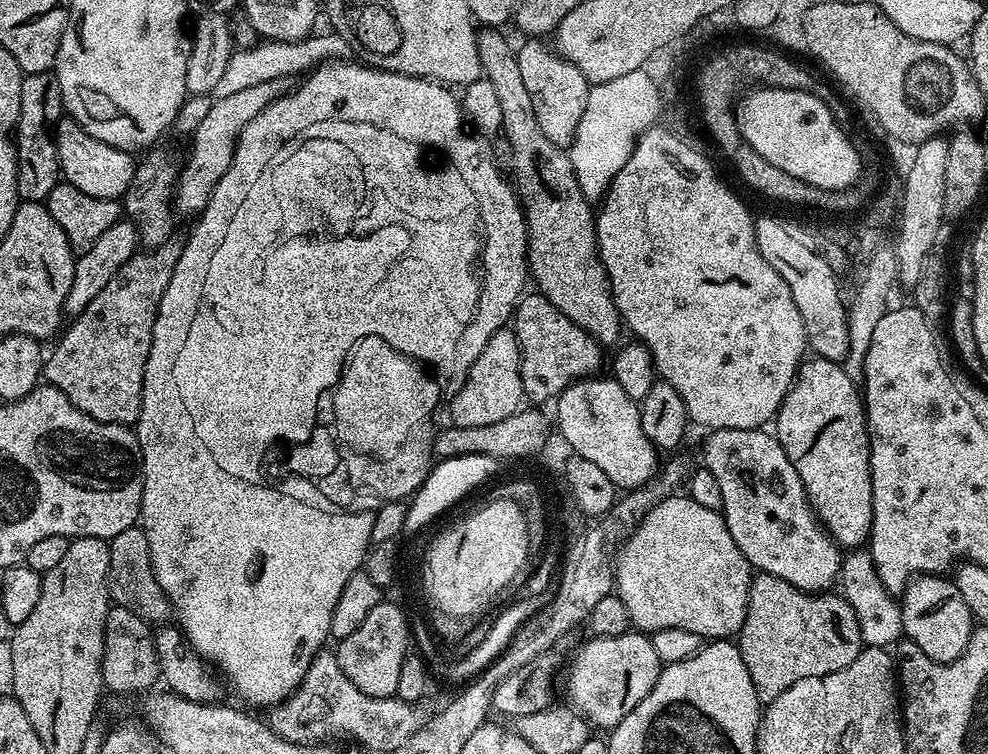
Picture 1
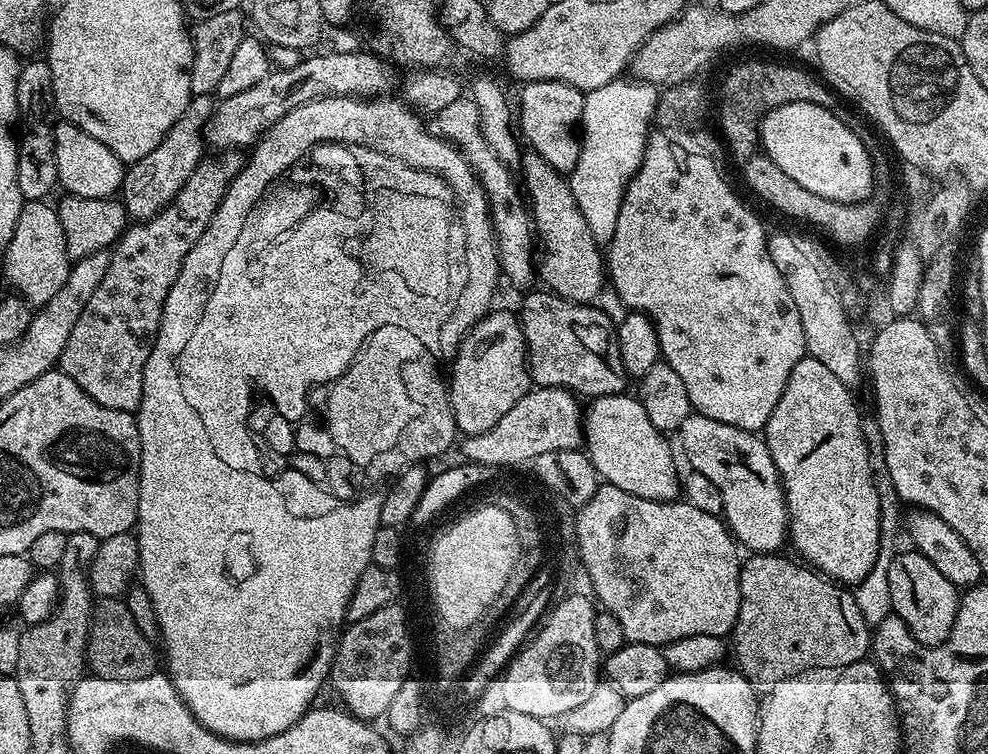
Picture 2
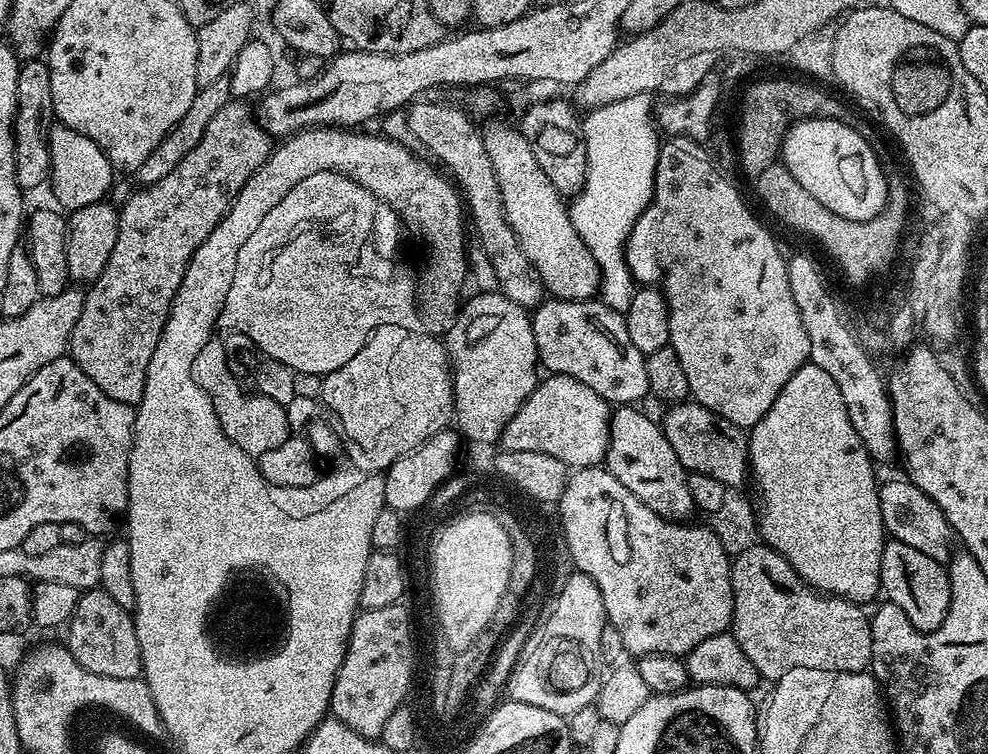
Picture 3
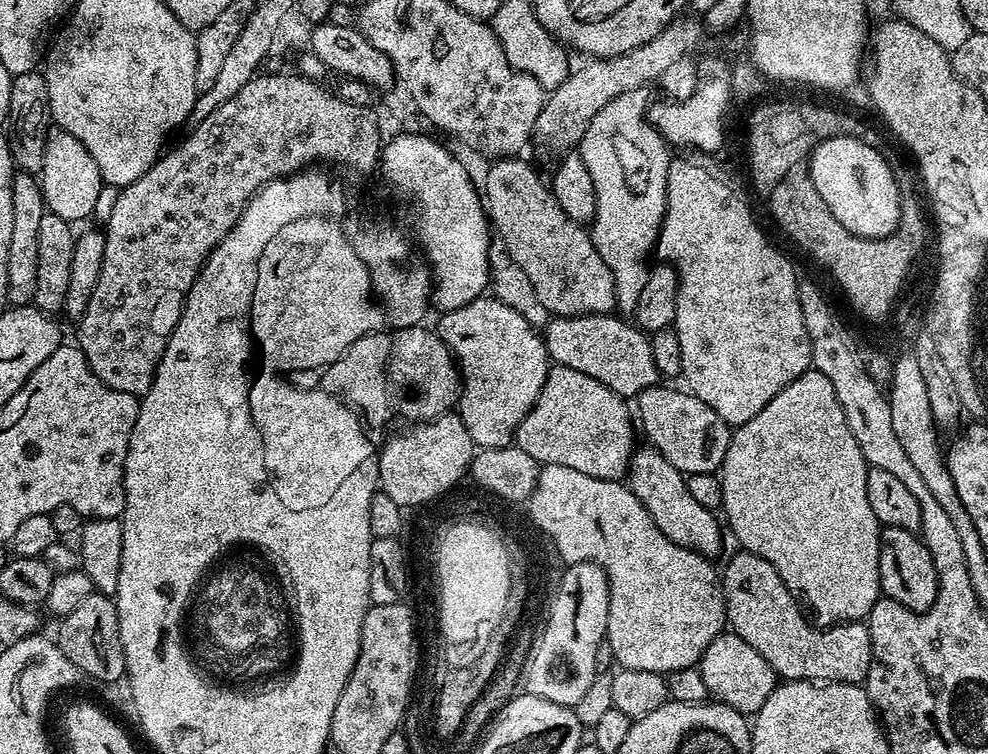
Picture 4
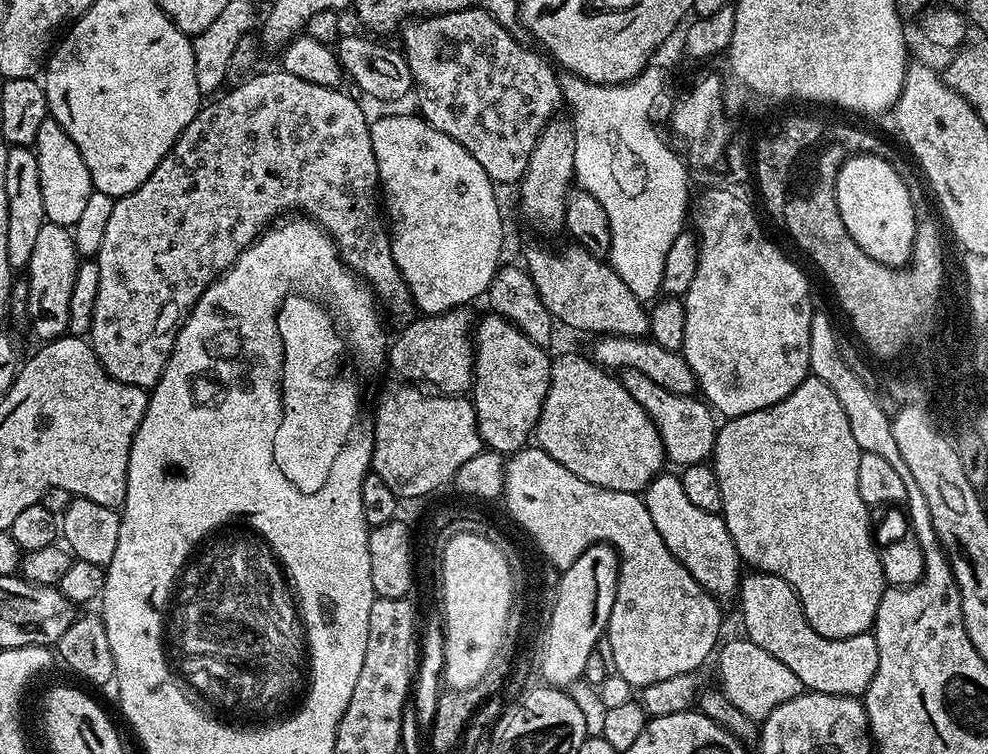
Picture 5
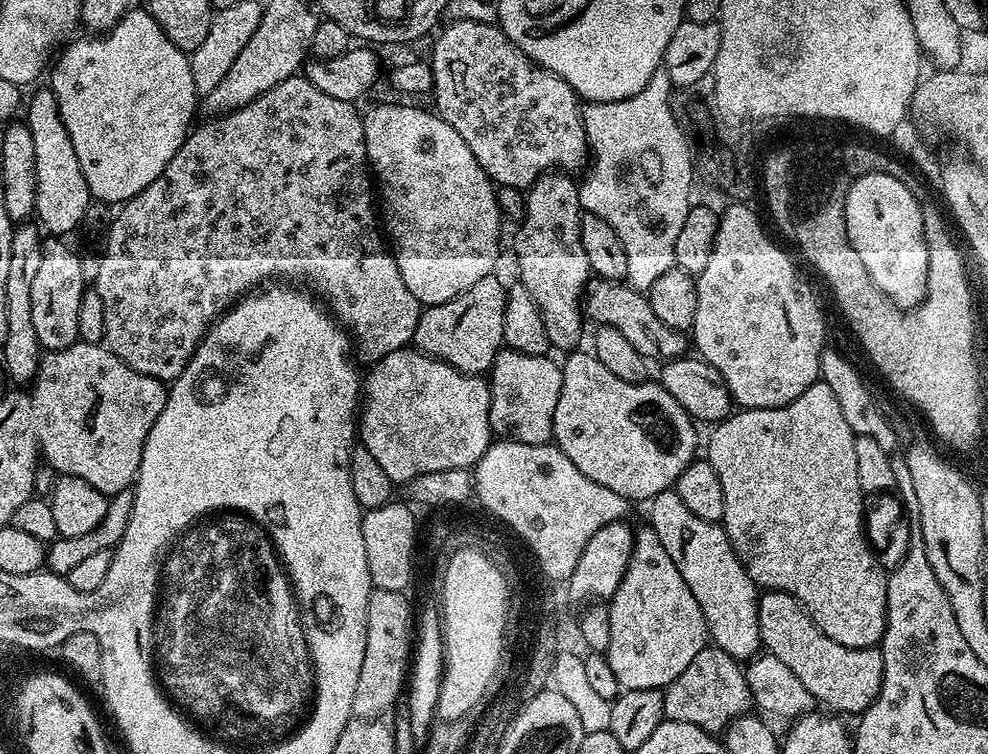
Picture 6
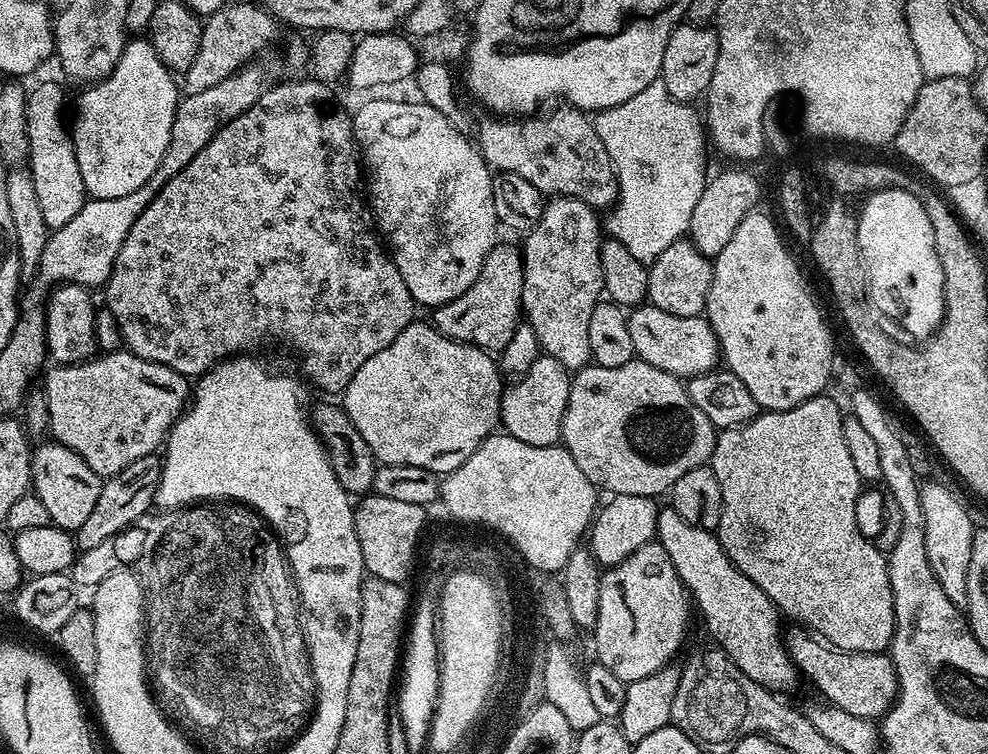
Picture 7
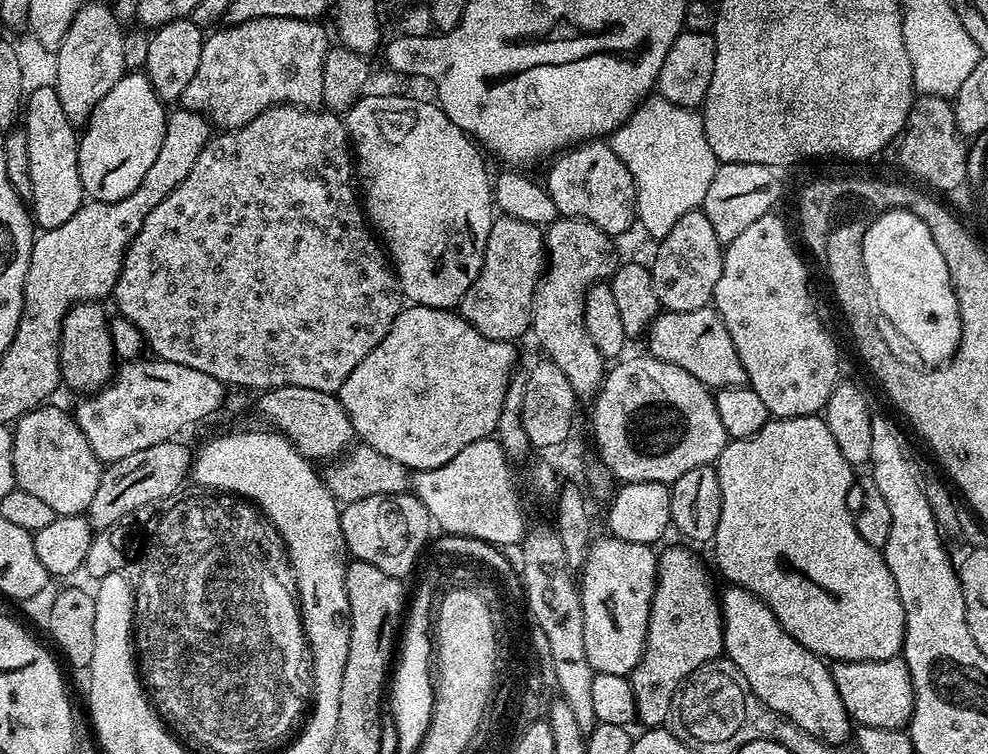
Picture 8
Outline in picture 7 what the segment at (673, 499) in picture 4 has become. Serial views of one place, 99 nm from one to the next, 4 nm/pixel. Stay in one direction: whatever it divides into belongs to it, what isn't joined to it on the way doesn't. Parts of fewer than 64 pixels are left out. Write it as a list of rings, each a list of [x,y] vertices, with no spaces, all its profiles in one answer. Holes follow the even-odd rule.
[[[671,506],[660,508],[656,523],[656,540],[664,547],[678,578],[684,583],[691,603],[700,611],[708,632],[720,651],[725,652],[746,678],[758,682],[771,692],[786,694],[798,681],[798,669],[784,647],[781,613],[776,604],[726,554],[715,531],[686,522]]]

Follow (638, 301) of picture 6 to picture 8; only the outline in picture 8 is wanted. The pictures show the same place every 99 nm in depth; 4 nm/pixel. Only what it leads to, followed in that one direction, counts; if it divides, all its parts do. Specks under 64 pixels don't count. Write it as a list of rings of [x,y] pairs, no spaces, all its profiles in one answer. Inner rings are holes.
[[[715,307],[685,312],[661,311],[647,330],[647,340],[647,351],[651,355],[662,362],[674,362],[674,366],[682,366],[686,374],[694,374],[694,378],[698,378],[698,382],[705,384],[709,390],[745,383],[742,358],[738,358],[738,350],[734,350],[734,342],[726,330],[726,322],[722,322]]]

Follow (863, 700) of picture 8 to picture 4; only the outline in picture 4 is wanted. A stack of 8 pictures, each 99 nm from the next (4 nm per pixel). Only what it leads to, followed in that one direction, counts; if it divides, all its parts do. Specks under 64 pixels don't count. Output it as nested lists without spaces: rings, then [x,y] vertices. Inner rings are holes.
[[[736,550],[736,553],[729,558],[728,565],[722,568],[720,589],[724,591],[724,614],[727,627],[736,632],[738,638],[742,638],[742,642],[750,642],[750,646],[754,646],[754,650],[758,650],[758,654],[762,654],[762,658],[766,658],[766,662],[770,662],[770,666],[776,671],[777,677],[784,680],[829,680],[830,682],[846,682],[847,684],[858,685],[863,685],[867,681],[870,662],[872,661],[872,643],[870,642],[867,623],[853,622],[851,624],[834,624],[830,628],[817,628],[815,624],[810,622],[809,617],[805,615],[800,605],[796,603],[796,599],[792,597],[790,590],[786,590],[782,578],[778,578],[778,570],[774,570],[774,566],[770,566],[770,562],[766,562],[766,558],[758,558],[758,554]]]

